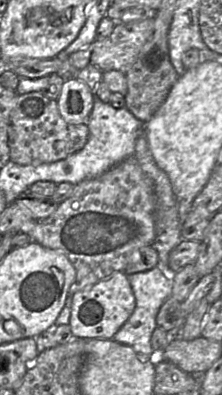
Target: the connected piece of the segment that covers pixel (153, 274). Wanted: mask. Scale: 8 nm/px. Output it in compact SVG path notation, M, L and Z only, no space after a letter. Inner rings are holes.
M154 267L148 271L130 274L128 279L135 296L135 309L128 320L115 333L113 340L132 347L143 357L150 357L154 353L150 340L152 332L157 327L157 313L165 300L171 296L171 275L167 270Z

